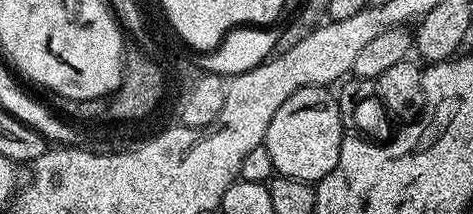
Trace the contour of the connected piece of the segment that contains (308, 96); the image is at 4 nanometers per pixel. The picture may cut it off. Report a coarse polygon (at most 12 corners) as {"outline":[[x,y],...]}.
{"outline":[[296,90],[264,141],[275,173],[307,182],[336,166],[333,91]]}

